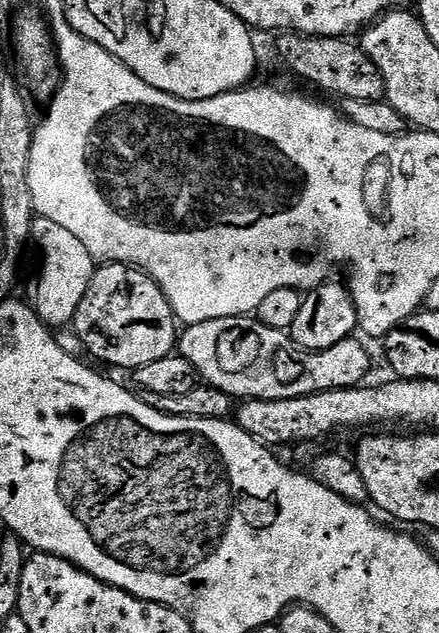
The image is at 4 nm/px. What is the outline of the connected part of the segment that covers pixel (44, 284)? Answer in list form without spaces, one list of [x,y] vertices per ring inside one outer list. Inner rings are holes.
[[[35,216],[30,228],[30,239],[33,248],[38,248],[38,282],[34,285],[32,304],[38,318],[48,327],[66,327],[73,322],[76,311],[80,307],[80,299],[84,299],[84,291],[88,291],[88,283],[96,268],[96,259],[64,227],[56,227],[52,219]],[[54,233],[58,236],[58,245],[54,245]]]

